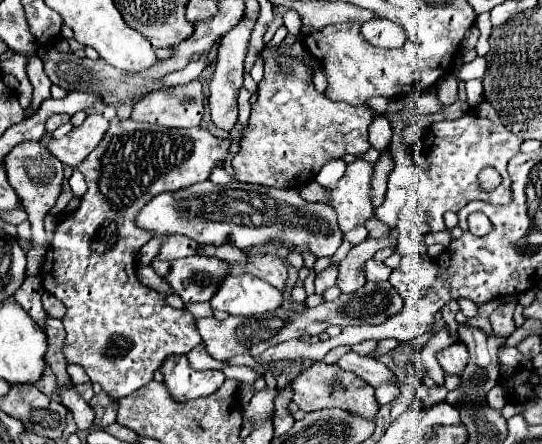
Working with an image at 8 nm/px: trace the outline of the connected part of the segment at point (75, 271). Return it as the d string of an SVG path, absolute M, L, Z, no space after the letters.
M112 119L102 143L78 167L86 177L88 191L80 199L78 209L72 211L62 223L58 223L56 235L44 257L42 279L46 291L50 291L66 305L66 315L62 319L68 333L64 341L66 361L82 365L90 381L100 383L112 399L122 399L138 391L142 385L152 381L154 371L168 355L186 355L202 341L194 329L194 317L186 309L174 309L166 305L160 293L144 287L138 281L136 261L132 259L140 247L152 239L150 231L136 225L136 215L140 209L160 193L186 189L206 181L212 169L216 169L216 161L220 161L220 143L222 139L216 139L202 127L168 129L132 119Z

